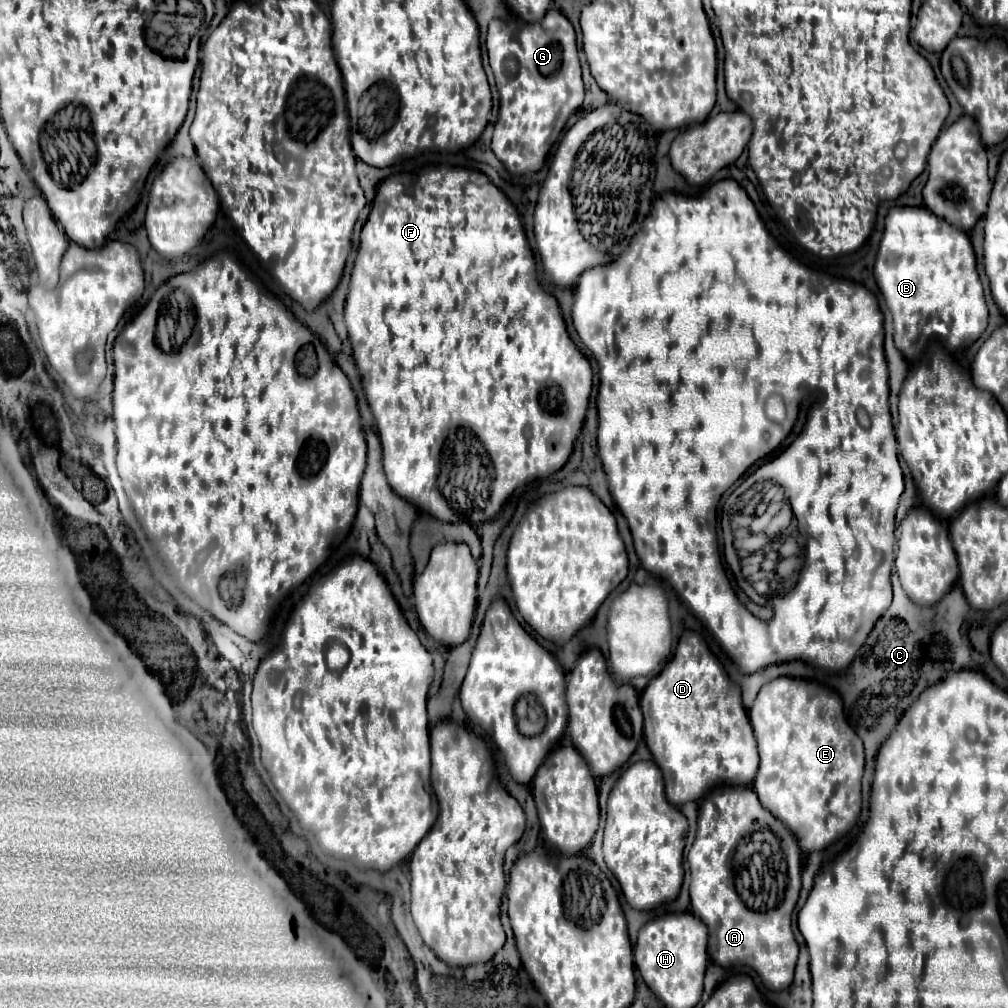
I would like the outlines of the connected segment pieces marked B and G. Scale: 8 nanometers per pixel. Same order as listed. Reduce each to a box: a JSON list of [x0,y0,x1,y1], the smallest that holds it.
[[874,206,988,362],[486,10,584,174]]

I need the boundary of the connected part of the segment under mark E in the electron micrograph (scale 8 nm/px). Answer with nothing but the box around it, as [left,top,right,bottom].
[748,678,864,852]

